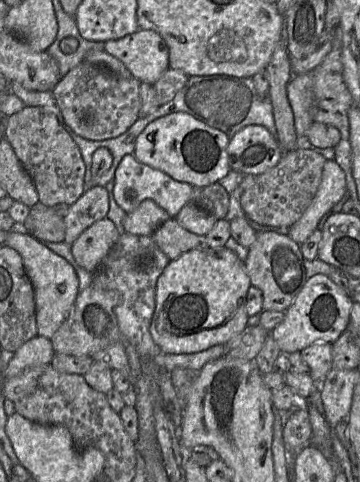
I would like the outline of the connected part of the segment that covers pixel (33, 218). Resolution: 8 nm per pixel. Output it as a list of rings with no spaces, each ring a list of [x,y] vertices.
[[[40,202],[30,207],[23,225],[16,227],[21,227],[40,242],[60,243],[65,239],[63,217],[54,214],[50,207]]]

